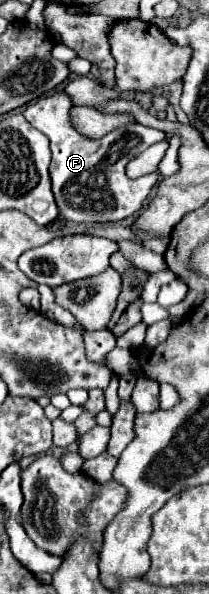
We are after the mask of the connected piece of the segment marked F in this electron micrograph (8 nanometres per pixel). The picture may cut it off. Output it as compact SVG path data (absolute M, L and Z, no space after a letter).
M63 92L45 94L27 104L23 116L27 122L41 130L51 142L51 180L55 202L65 220L77 224L101 224L101 222L119 222L127 216L133 216L141 210L145 198L157 182L157 176L143 176L129 180L125 176L125 166L131 158L139 156L145 148L155 142L165 140L165 132L155 128L145 128L139 124L125 124L99 140L81 138L69 124L71 100Z

